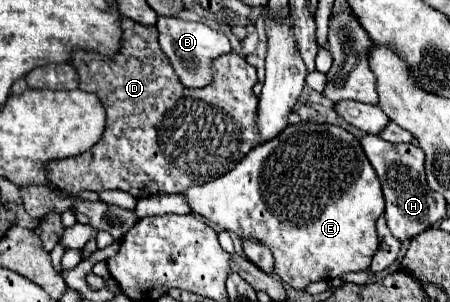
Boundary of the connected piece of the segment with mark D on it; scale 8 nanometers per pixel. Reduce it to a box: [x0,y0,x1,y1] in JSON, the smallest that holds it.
[48,18,258,200]

